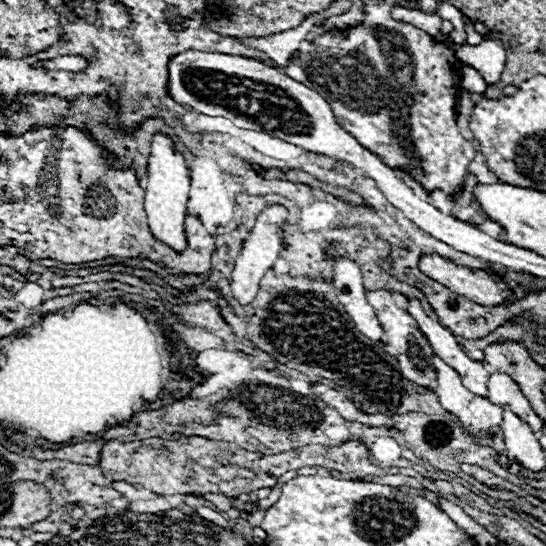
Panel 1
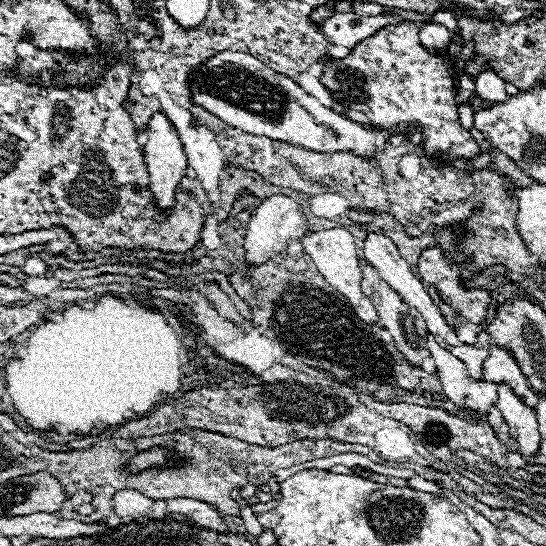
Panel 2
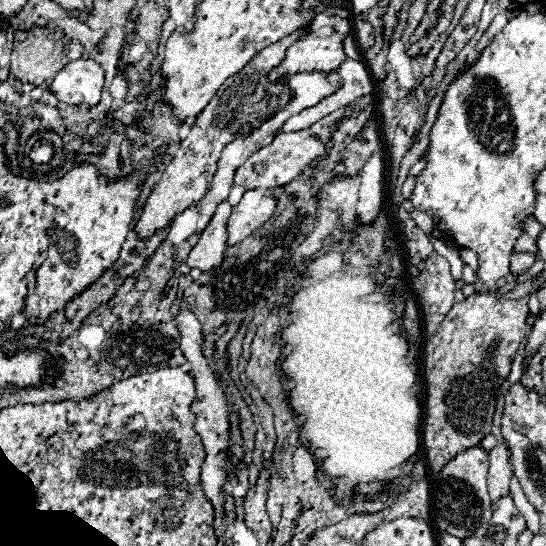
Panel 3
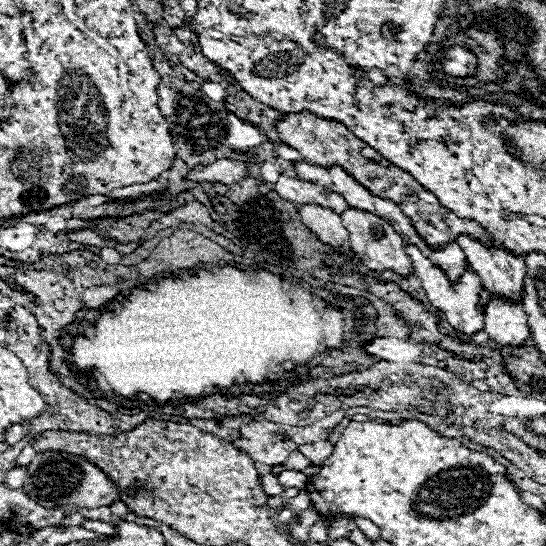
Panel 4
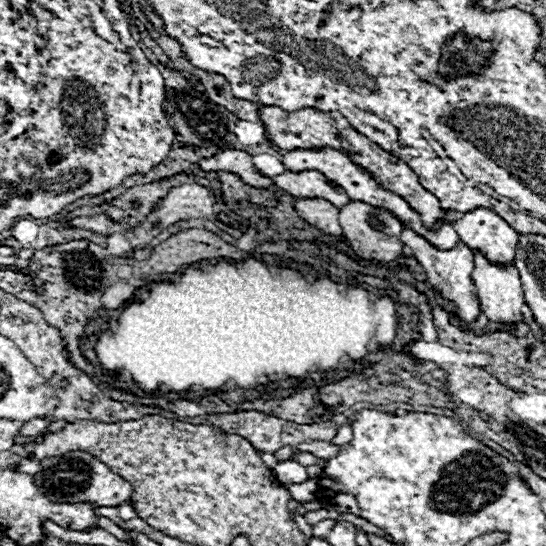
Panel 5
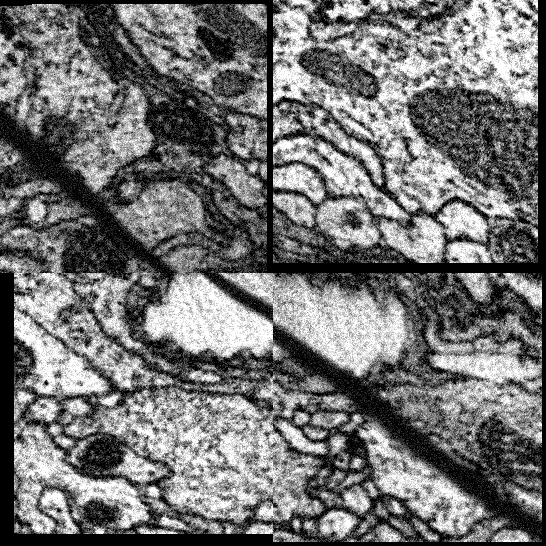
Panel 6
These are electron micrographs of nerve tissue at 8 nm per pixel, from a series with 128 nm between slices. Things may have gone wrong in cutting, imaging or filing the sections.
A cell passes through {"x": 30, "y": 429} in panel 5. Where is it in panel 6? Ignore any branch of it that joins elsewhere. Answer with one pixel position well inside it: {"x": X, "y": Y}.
{"x": 80, "y": 408}

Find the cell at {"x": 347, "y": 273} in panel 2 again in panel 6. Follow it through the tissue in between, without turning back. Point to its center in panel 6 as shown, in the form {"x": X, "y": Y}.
{"x": 300, "y": 210}

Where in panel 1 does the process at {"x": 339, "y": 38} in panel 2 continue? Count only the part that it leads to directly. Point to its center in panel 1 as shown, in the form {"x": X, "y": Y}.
{"x": 279, "y": 47}

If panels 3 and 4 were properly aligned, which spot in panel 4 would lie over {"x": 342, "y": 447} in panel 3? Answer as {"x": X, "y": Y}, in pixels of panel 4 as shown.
{"x": 99, "y": 335}

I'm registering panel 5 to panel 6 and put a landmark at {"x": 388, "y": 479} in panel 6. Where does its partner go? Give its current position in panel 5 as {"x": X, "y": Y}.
{"x": 372, "y": 509}

